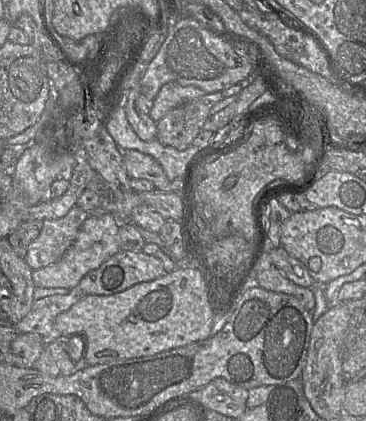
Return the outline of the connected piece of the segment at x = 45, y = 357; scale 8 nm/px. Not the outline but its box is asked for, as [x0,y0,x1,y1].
[32,336,88,376]

